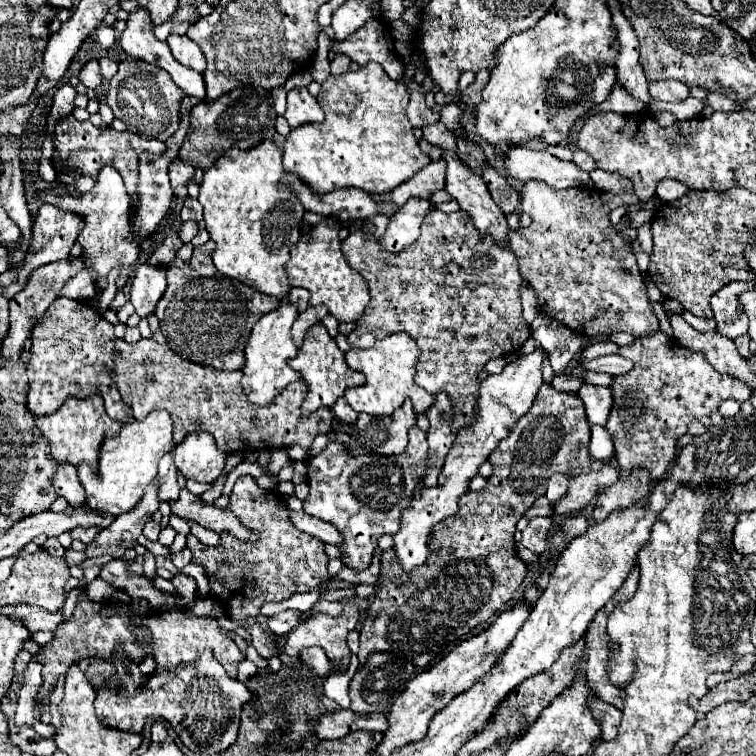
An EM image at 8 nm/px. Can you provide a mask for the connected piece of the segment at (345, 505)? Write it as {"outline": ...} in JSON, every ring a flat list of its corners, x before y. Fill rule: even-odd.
{"outline":[[412,426,408,432,408,444,402,454,382,456,382,454,360,454,350,456,344,444,330,442,318,456,308,460,308,486,310,494,304,500,304,512,310,516,316,516,328,524,334,524,342,536,344,536,344,550,342,550,342,562,346,566,352,566,356,570,364,570,370,566,370,558,374,550,378,548,378,538,384,534,394,536,400,528,400,516,402,510,408,506,408,502,414,496,414,490,424,476,428,468,428,444,426,444,426,432,422,432,418,426]]}

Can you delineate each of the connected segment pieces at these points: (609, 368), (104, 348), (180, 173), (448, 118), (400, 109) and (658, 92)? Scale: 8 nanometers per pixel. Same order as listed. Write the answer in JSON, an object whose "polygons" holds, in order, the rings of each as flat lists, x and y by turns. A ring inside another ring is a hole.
{"polygons":[[[610,354,610,356,600,356,600,358,594,358,590,362,584,362,584,368,586,370,592,370,592,372,606,372,606,374,626,374,630,370,632,362,628,362,628,358,620,356,620,354]],[[60,298,46,310,46,316,36,322,30,340,32,358,26,364,30,378,28,408,34,416,56,412,62,406,62,400,70,396,84,398,100,390,106,404,106,412,122,424,132,422,130,410,122,404,116,384,110,376,112,348,116,340,114,326,104,320,98,310,88,308,84,300]],[[176,160,176,162,172,162,168,172,170,172,170,184,172,184,172,190,174,190,174,196,178,200,188,198,186,182,194,176,194,168,190,164,184,164,182,160]],[[447,104,440,111,440,120,444,123,448,130,457,133,458,136,465,136,465,133,459,133,462,125,460,118,462,115,461,109,456,104]],[[370,62,366,68,360,68,356,72,344,72,340,74,340,78,344,78,344,82,348,82,348,86,356,90,356,94,324,94,328,86,322,86,318,100,322,110,326,112,326,120,320,124,304,124,290,130,284,140,284,170,304,180,304,184,308,184,308,188,316,194,328,194,336,188,346,186,362,188,370,194,386,194,412,178,416,170,430,162,430,158,420,150,418,140,412,134,412,126,406,118,406,86,392,80,376,62]],[[658,80,650,82,650,94,654,100,678,104,690,96,690,88,678,80]]]}

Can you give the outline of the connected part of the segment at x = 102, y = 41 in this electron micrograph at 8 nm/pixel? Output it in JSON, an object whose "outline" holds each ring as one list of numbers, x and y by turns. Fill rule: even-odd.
{"outline":[[99,26,94,32,94,44,98,46,114,46,116,42,116,32,111,26]]}

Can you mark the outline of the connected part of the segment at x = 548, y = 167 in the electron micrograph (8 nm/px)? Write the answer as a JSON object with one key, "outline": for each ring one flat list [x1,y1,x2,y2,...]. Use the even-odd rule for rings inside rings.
{"outline":[[524,146,512,148,506,156,506,170,516,180,542,180,556,190,590,186,590,174,574,162,564,162,546,150,530,150]]}

